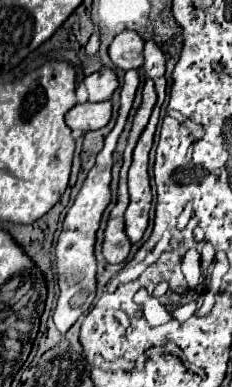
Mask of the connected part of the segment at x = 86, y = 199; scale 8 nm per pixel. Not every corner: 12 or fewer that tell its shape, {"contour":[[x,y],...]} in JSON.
{"contour":[[121,86],[107,134],[63,220],[55,246],[59,300],[53,322],[67,332],[95,298],[95,232],[111,200],[113,150],[139,86]]}

